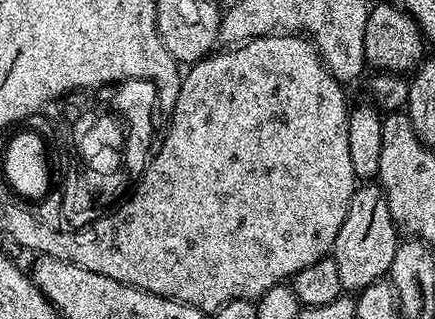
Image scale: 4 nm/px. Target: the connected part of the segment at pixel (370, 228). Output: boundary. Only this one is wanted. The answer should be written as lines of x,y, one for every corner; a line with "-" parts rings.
378,184
357,185
350,200
350,208
346,212
346,220
342,220
342,228
338,228
336,243
333,244
330,255
338,264
338,280
342,280
344,291
361,292
370,284
381,281
391,271
397,245
398,231
390,216
390,204
386,202
384,189

